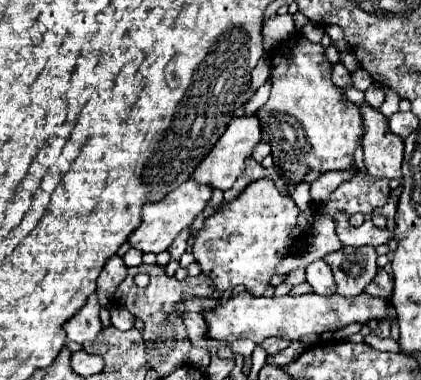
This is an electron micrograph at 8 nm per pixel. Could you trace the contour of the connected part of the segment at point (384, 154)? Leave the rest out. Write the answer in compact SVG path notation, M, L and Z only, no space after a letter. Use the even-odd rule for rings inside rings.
M350 87L346 89L346 95L352 103L362 107L362 119L364 119L364 167L370 175L376 179L402 179L402 153L404 143L398 135L392 135L388 129L388 119L374 111L372 107L364 105L364 93Z

